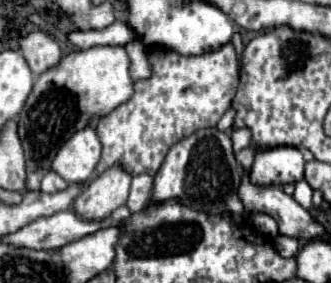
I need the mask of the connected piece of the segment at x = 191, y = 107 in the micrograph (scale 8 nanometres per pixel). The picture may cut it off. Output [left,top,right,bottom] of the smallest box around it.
[95,42,239,176]

